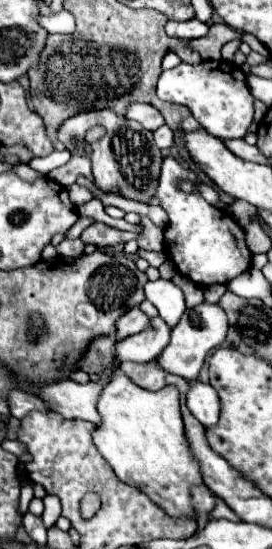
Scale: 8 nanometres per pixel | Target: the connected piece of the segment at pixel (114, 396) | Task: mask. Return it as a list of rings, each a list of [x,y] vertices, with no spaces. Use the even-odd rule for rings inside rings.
[[[117,371],[103,387],[97,401],[97,411],[101,421],[93,429],[93,441],[117,477],[155,499],[155,503],[171,517],[197,517],[191,505],[189,487],[203,481],[199,463],[191,455],[183,433],[179,391],[175,387],[163,387],[153,393],[141,389]]]

